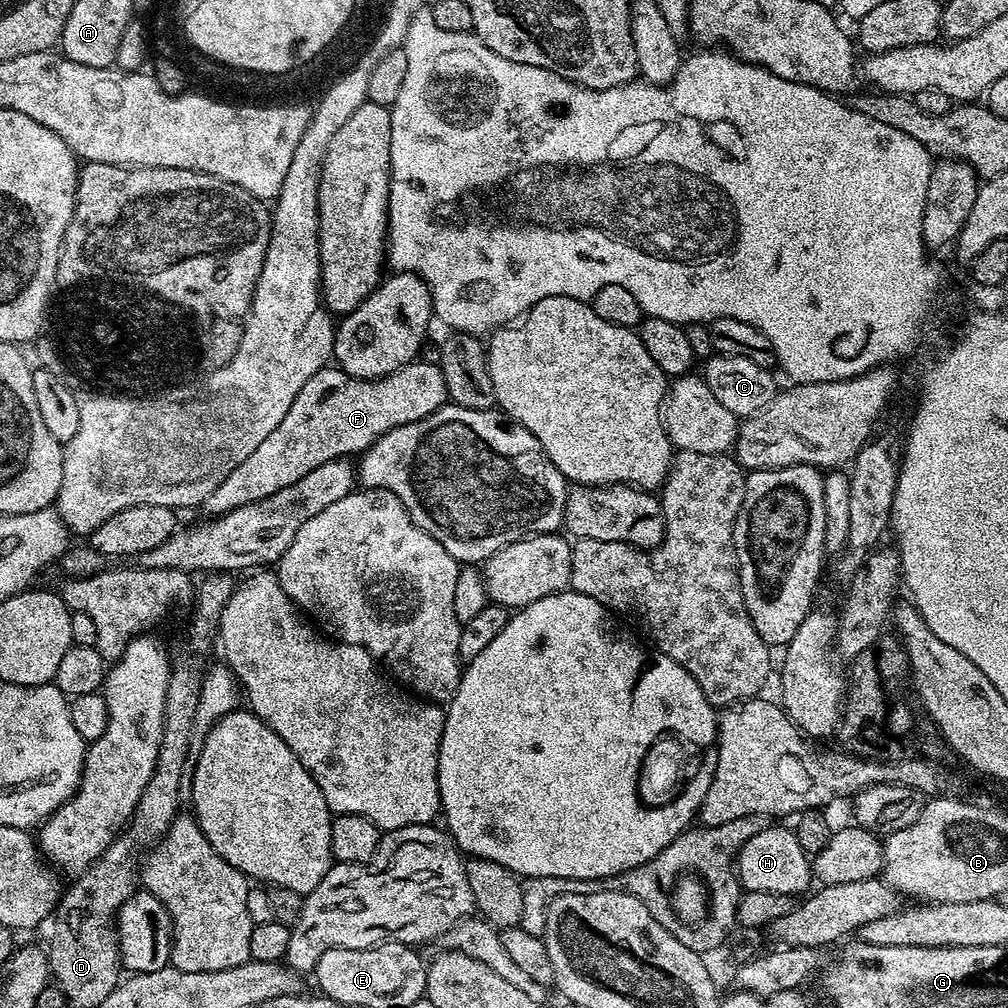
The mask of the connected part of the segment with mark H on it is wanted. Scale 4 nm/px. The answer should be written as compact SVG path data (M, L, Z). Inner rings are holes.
M769 826L754 834L754 838L750 838L740 848L734 861L734 871L744 892L764 890L766 894L782 894L793 898L807 893L808 883L814 880L809 853L798 846L798 838L791 827Z

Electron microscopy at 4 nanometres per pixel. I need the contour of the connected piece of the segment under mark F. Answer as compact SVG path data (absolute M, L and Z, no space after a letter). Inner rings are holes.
M424 358L402 366L388 376L383 376L377 380L359 380L350 374L346 374L339 366L325 366L322 370L318 370L318 374L314 374L314 378L310 378L306 382L306 386L302 386L302 390L298 390L294 402L290 402L290 410L286 410L286 418L282 418L282 422L278 422L278 426L274 426L274 430L270 430L270 434L266 434L266 438L262 438L262 442L258 442L254 454L250 454L250 458L246 458L246 462L238 462L238 466L234 470L230 470L230 474L226 474L226 478L222 478L222 482L214 490L214 494L210 494L204 499L203 511L206 510L208 512L205 513L218 517L223 516L224 513L230 510L234 510L238 506L246 506L250 502L258 502L262 498L270 498L270 494L278 494L278 490L286 490L286 486L294 486L294 482L298 482L298 478L306 478L306 474L310 474L310 470L318 470L318 466L322 466L331 460L352 458L357 454L362 454L373 442L378 438L382 438L382 434L386 434L398 426L406 426L410 422L418 422L430 414L434 414L447 403L449 403L449 399L448 391L446 390L446 378L442 374L439 363L432 362L432 364L427 364Z

